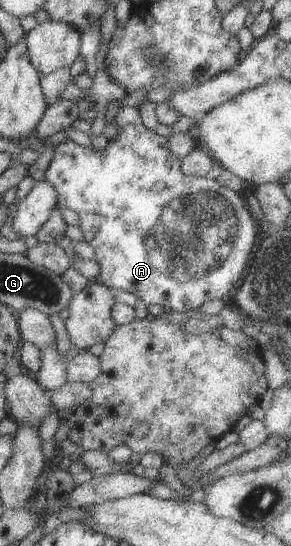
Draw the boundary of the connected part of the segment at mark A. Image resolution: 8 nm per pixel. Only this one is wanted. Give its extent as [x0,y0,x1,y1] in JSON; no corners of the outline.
[44,105,270,312]

